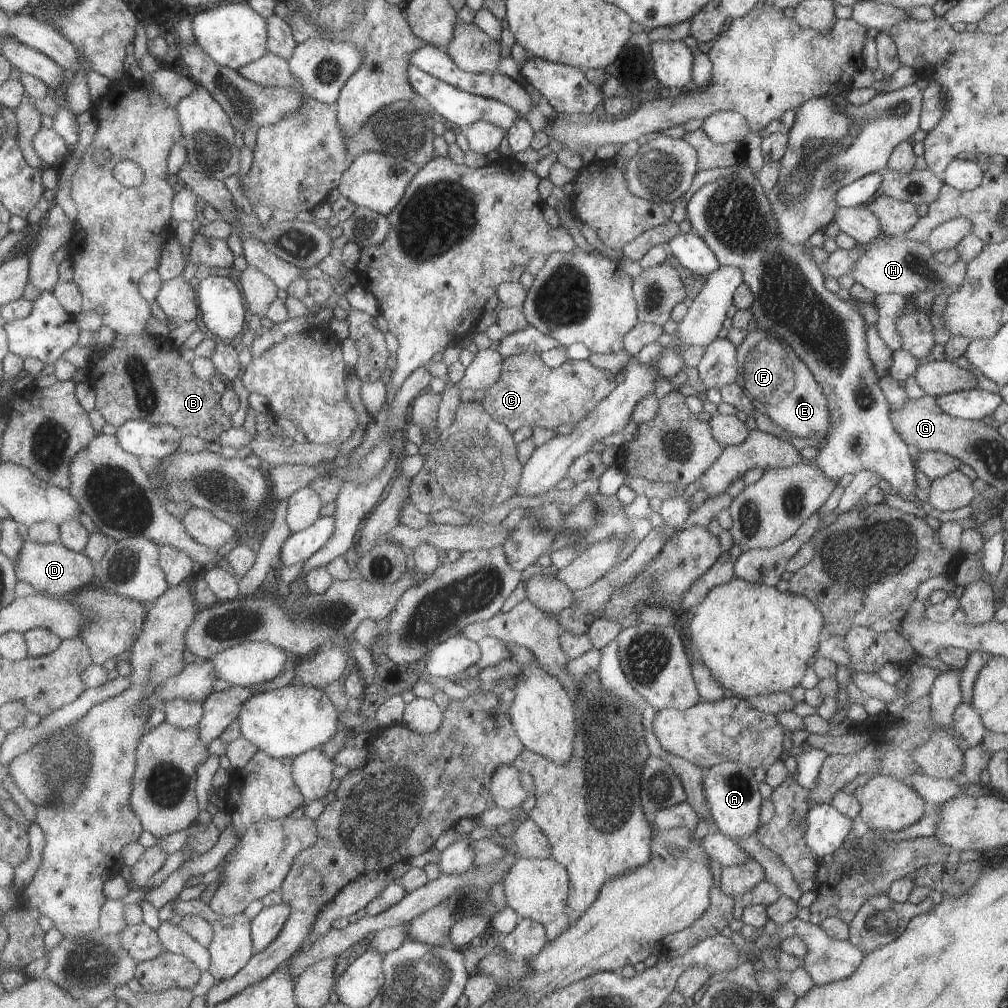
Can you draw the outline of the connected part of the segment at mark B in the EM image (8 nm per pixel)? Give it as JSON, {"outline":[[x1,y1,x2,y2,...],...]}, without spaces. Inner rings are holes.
{"outline":[[146,333,115,337,112,349,95,360,89,368,90,384,96,391,95,408,102,412,105,420,115,427,123,426,128,420,141,419,155,424,176,426,183,436,198,436,206,441,216,442,233,427,232,415,222,405,222,394,215,392,211,382,196,375,192,363,181,356,181,348,169,337]]}

